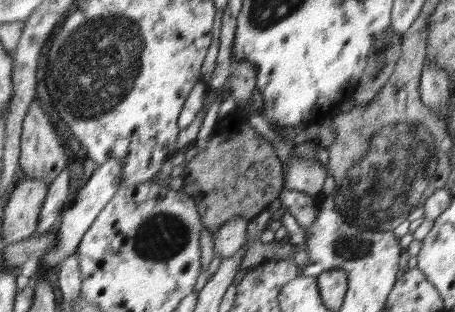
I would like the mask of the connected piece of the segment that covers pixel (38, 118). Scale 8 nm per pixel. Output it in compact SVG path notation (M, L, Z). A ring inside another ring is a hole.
M38 98L34 99L28 112L26 112L26 116L24 116L21 131L19 167L22 169L22 173L25 173L27 179L43 179L49 186L69 163L70 159L58 142L58 137L51 126L48 114L40 107Z

